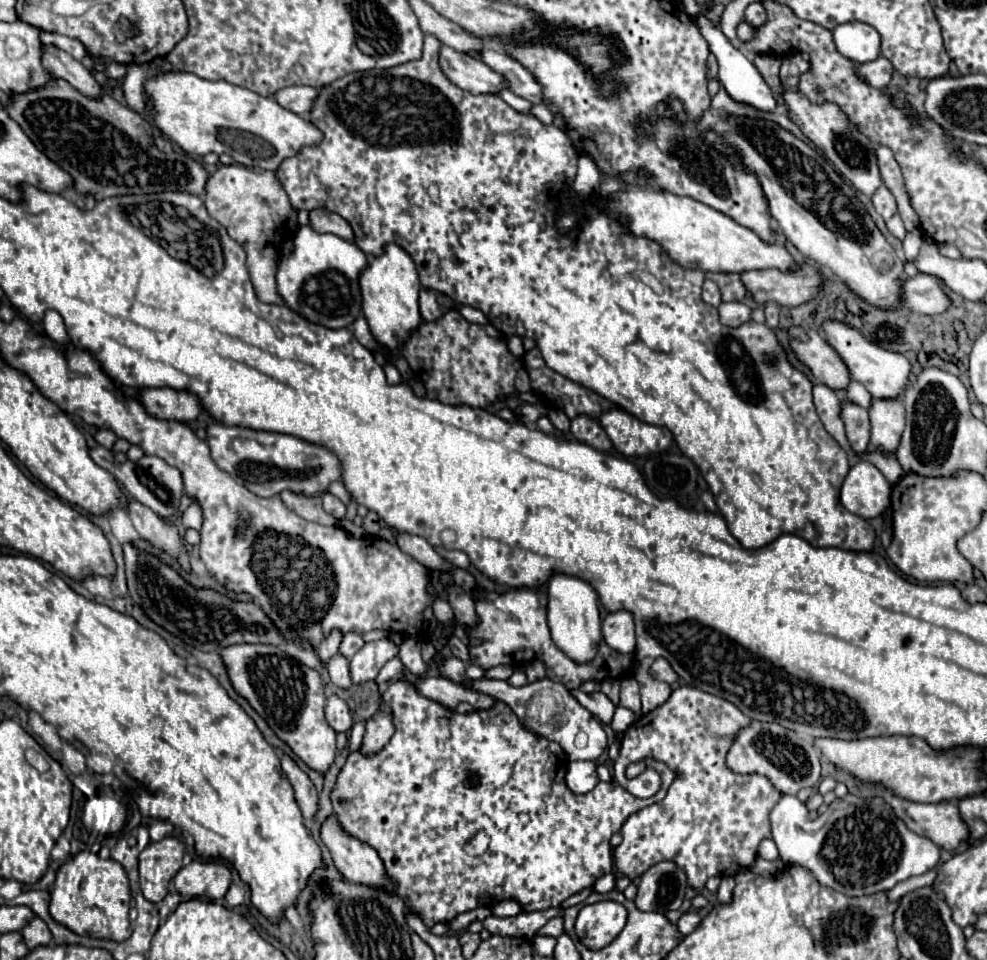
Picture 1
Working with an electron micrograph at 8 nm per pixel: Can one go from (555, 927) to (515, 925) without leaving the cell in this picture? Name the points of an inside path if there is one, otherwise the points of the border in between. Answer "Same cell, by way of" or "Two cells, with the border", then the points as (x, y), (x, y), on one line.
Two cells, with the border (537, 935), (537, 933), (551, 919), (554, 919), (556, 916), (561, 916)

